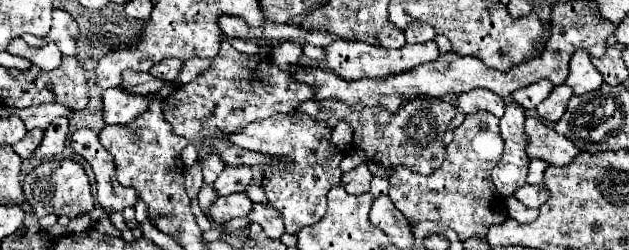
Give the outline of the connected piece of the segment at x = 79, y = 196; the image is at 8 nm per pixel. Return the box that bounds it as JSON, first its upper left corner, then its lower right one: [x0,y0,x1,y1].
[23,160,95,218]

